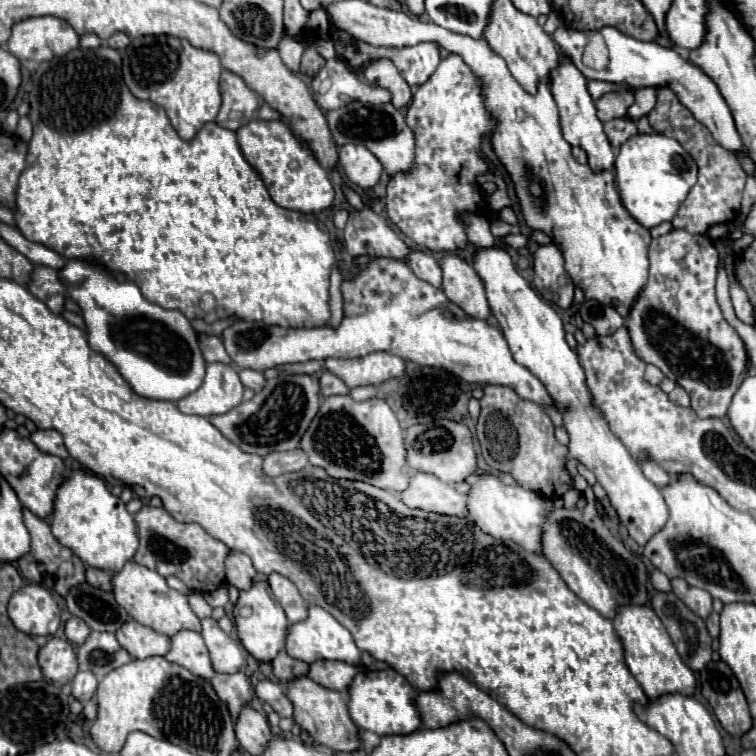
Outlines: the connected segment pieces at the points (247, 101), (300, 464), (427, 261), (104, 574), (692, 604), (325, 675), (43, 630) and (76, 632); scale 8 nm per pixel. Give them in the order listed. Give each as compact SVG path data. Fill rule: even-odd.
M233 72L221 74L219 90L223 96L223 104L215 122L227 130L237 130L247 124L259 108L257 94L243 82L241 76Z
M295 448L291 452L271 452L271 456L263 458L263 472L267 476L279 476L285 472L295 472L305 468L307 456L301 448Z
M409 250L405 260L407 260L407 266L415 272L415 276L419 276L421 280L441 288L439 264L437 264L437 260L431 254L427 254L423 250Z
M87 566L87 570L85 570L85 578L87 578L87 582L89 582L93 588L103 588L105 592L111 590L111 576L109 576L107 570Z
M673 578L671 588L673 588L675 596L679 596L701 618L707 618L711 614L713 598L709 592L703 592L701 588L695 588L695 586L689 586L683 578Z
M315 660L309 664L309 678L315 680L317 684L331 688L331 690L339 690L343 692L353 676L355 676L357 668L345 662L331 662L331 660Z
M27 584L11 596L9 618L21 632L37 636L51 636L61 624L57 602L39 584Z
M71 616L71 618L65 622L65 636L67 636L69 642L83 644L83 640L87 638L87 634L89 634L87 624L83 624L83 620L79 620L77 616Z

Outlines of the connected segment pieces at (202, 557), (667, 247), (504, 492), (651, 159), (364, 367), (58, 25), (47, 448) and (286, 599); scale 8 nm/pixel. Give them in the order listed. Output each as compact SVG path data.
M143 504L143 508L135 514L139 548L133 556L137 564L143 564L161 576L177 576L187 584L187 588L195 592L213 592L225 584L223 572L223 556L227 556L229 548L209 536L195 522L177 522L165 508L153 508Z
M671 230L669 234L651 240L649 262L649 280L633 302L625 322L633 350L643 362L657 366L667 378L683 386L691 394L691 406L695 408L695 412L699 412L699 416L723 418L727 414L733 394L741 386L747 366L747 352L737 332L723 318L715 298L719 250L707 236L695 236L685 230Z
M473 472L465 480L469 484L467 492L467 512L469 518L487 534L499 538L499 540L513 540L519 546L523 546L527 552L541 554L541 524L545 520L545 512L553 508L551 502L543 502L543 498L531 490L525 490L521 486L507 486L499 480L493 472Z
M635 134L621 146L615 158L615 182L627 212L645 228L669 222L681 202L687 198L689 188L697 180L697 164L685 148L663 134Z
M371 352L363 358L343 360L343 358L327 358L325 368L339 376L349 388L365 386L365 384L381 384L389 378L403 376L405 362L389 352Z
M37 16L13 26L7 48L17 58L43 62L79 48L79 34L61 18Z
M35 430L31 434L31 442L45 454L53 454L59 458L67 458L69 452L63 444L63 436L55 430Z
M273 572L267 576L267 582L271 586L273 596L277 598L277 602L281 604L281 608L285 610L289 622L295 620L303 620L303 616L307 616L307 604L305 600L299 596L295 584L291 584L291 580L287 580L285 576Z

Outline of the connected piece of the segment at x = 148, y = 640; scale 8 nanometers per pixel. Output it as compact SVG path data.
M127 620L115 632L119 644L133 656L133 658L147 658L147 656L165 656L169 648L169 638L135 622Z

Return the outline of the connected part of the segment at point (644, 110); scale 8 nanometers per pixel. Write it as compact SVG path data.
M641 88L635 92L635 102L627 110L627 118L637 122L641 116L647 116L655 106L655 88Z

